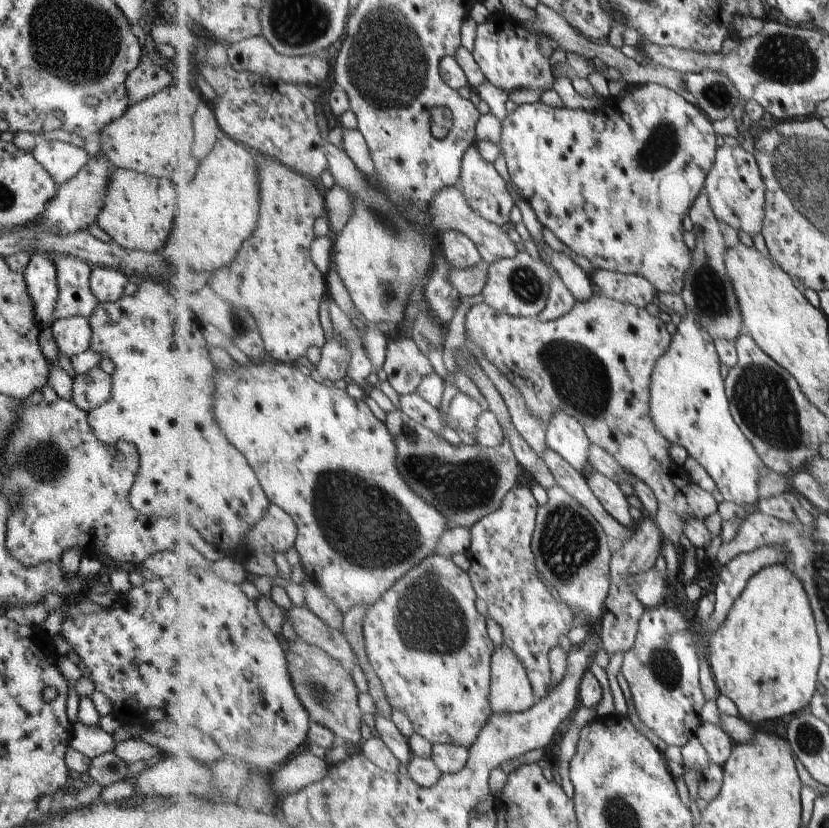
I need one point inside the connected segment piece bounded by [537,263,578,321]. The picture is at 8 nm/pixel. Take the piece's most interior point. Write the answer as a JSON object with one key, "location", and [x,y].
{"location":[561,301]}

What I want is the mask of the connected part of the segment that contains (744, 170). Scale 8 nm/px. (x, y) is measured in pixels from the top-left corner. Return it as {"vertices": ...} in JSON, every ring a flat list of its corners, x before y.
{"vertices":[[723,145,718,147,716,161,706,178,706,193,708,194,710,205,719,221,728,222,735,230,746,232,751,238,761,235,766,219,766,184,760,171,760,165,755,154,747,152,740,145,737,147]]}

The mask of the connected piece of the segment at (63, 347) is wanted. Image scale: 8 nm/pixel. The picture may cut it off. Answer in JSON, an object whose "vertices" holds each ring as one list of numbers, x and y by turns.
{"vertices":[[65,317,50,324,56,347,68,358,87,350,90,341,90,326,85,317]]}

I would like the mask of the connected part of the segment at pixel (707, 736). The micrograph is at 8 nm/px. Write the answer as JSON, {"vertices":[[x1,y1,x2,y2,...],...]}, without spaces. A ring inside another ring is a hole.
{"vertices":[[702,721,696,734,709,753,712,762,722,767,731,756,733,739,721,727]]}

